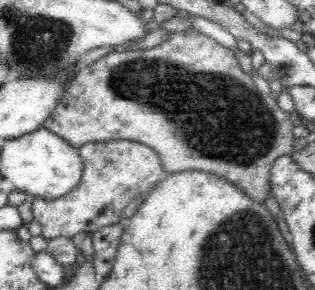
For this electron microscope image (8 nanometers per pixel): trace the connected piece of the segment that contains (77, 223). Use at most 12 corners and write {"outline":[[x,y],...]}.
{"outline":[[138,141],[77,151],[83,174],[54,200],[31,197],[47,241],[125,223],[168,175]]}

